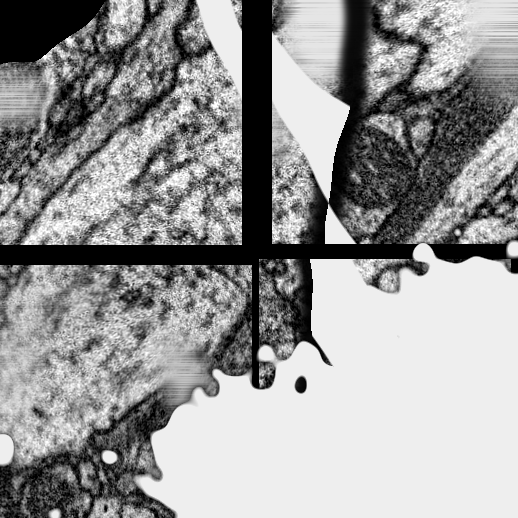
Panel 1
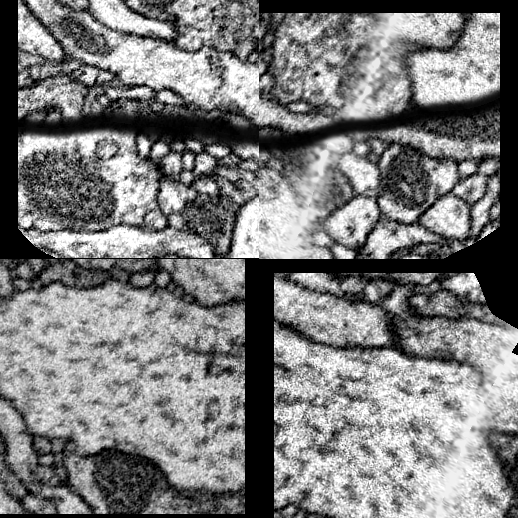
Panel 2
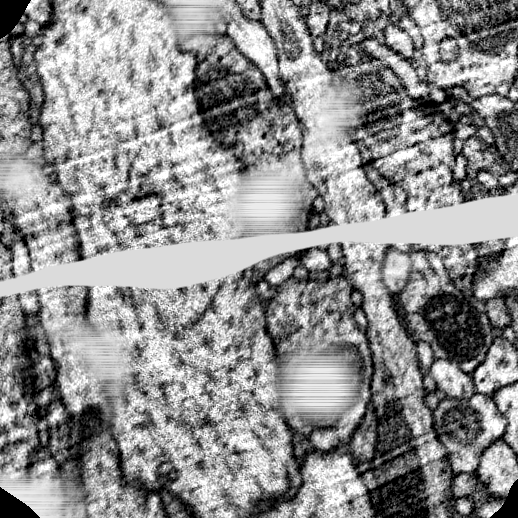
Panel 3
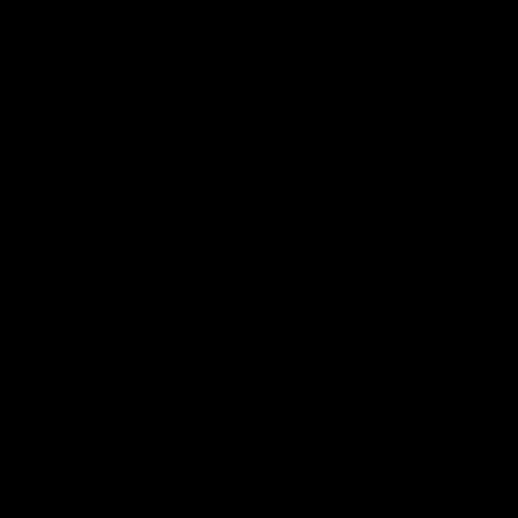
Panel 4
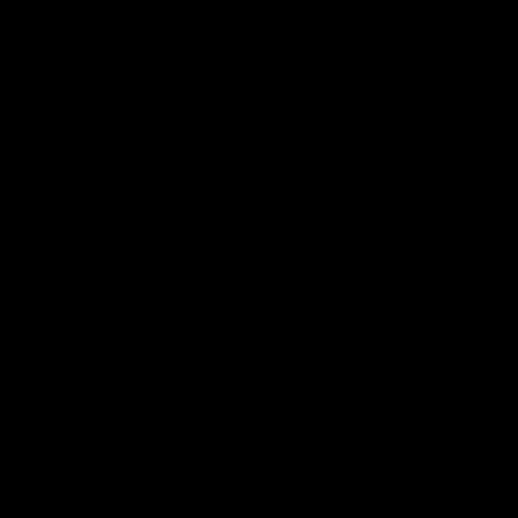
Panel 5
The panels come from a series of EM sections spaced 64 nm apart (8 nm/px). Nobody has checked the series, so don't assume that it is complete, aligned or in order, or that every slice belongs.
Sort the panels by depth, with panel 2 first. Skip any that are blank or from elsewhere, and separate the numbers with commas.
2, 3, 1

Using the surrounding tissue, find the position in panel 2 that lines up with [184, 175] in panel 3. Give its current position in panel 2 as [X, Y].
[188, 432]

